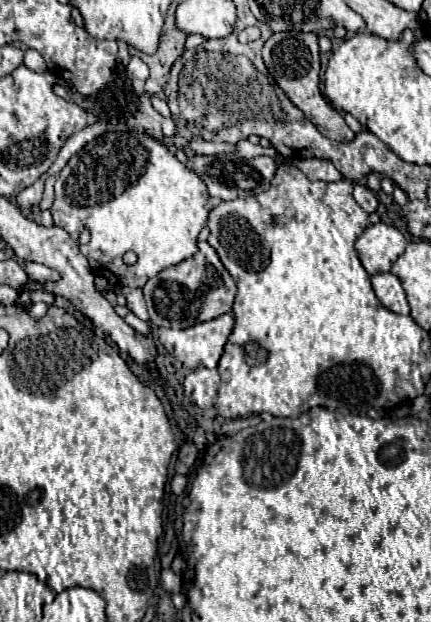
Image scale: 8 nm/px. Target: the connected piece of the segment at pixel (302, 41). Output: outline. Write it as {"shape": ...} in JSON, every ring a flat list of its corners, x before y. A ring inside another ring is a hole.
{"shape":[[277,32,263,46,263,60,267,70,271,72,277,86,287,94,287,98,305,114,307,120,315,124,315,128,335,142,351,142,355,132,345,124,343,116,333,110,321,90,319,90,319,46,317,34,313,32]]}

